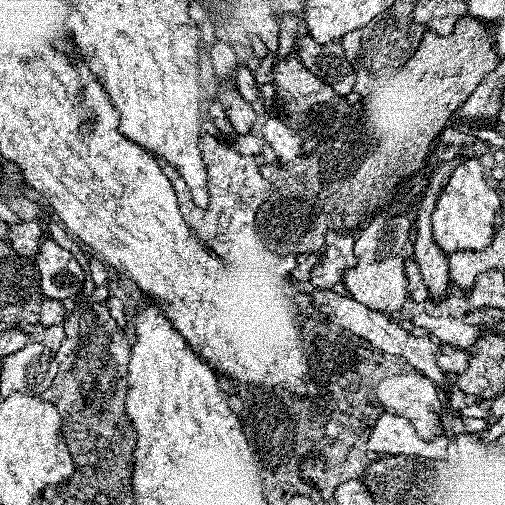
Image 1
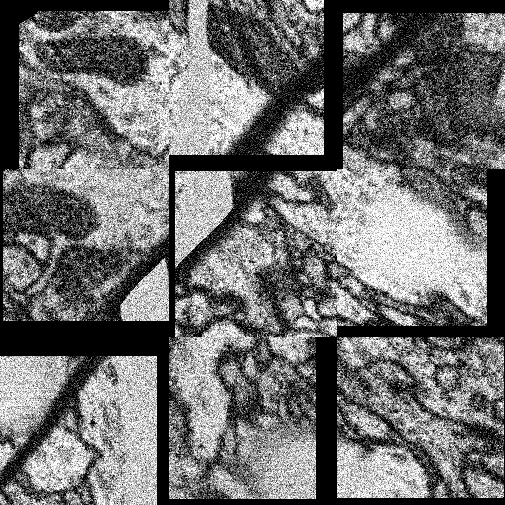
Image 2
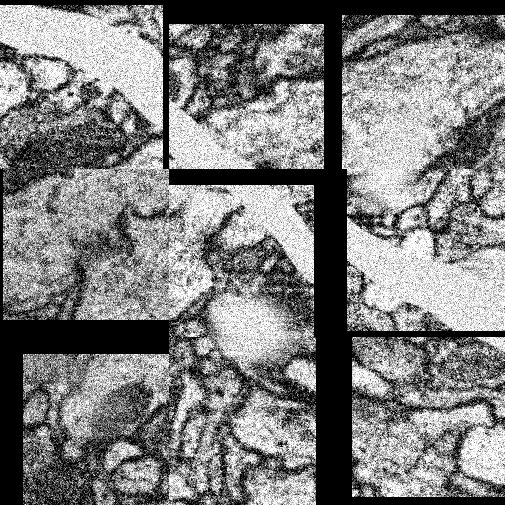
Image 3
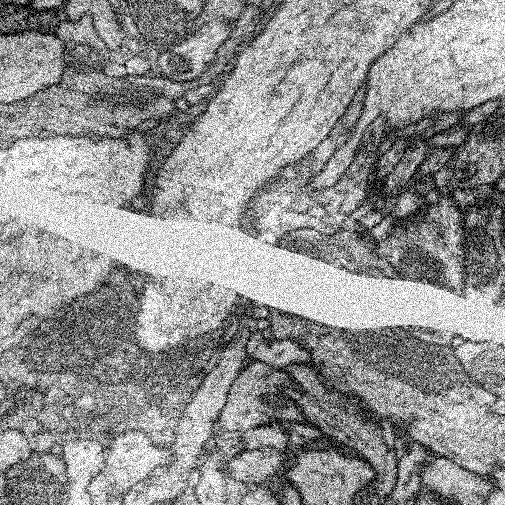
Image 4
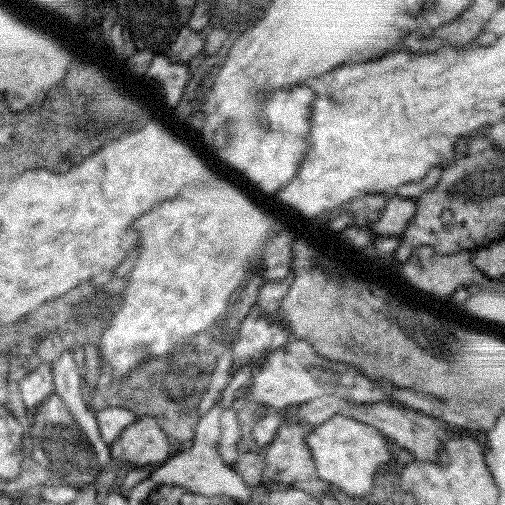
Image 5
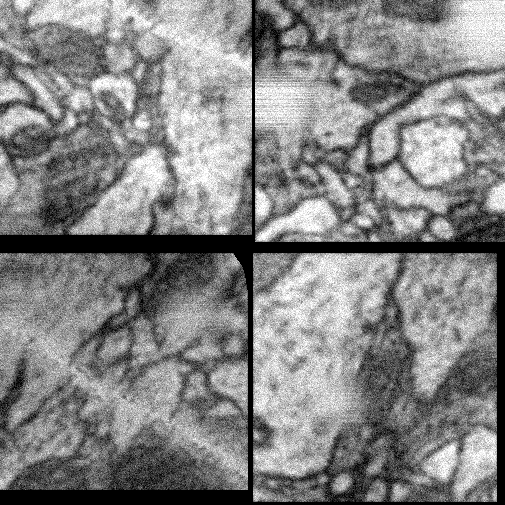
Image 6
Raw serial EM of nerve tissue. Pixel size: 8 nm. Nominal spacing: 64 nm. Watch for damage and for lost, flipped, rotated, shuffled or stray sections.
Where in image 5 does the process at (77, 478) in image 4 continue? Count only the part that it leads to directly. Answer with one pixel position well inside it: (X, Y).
(111, 423)

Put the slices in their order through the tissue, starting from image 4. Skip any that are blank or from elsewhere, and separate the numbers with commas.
4, 1, 6, 5, 3, 2

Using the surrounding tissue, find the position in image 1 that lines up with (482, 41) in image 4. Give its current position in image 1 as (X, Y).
(115, 3)

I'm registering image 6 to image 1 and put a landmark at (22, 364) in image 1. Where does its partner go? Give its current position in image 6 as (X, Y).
(21, 117)

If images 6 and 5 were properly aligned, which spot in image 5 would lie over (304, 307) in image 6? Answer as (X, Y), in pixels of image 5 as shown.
(81, 207)

